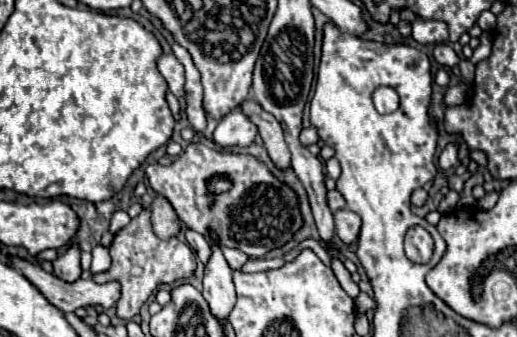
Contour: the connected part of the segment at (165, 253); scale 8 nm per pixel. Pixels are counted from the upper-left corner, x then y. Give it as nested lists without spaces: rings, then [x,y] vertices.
[[[145,208],[137,218],[133,218],[127,226],[123,226],[109,248],[111,254],[111,268],[105,274],[93,276],[95,282],[109,282],[119,280],[121,282],[121,300],[117,302],[117,316],[131,320],[135,314],[139,314],[139,308],[147,302],[147,298],[157,290],[159,284],[175,284],[177,280],[191,278],[195,272],[195,252],[179,242],[177,238],[161,240],[155,236],[151,228],[151,210]]]

